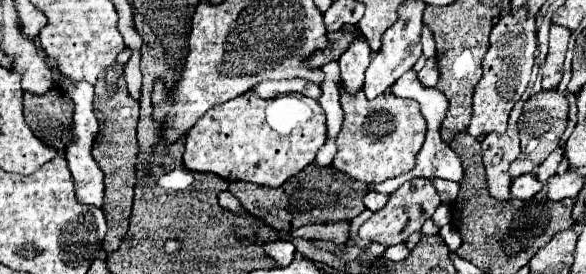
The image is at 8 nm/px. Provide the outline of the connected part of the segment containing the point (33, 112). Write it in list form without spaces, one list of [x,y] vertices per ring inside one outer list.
[[[60,86],[52,88],[48,94],[34,96],[24,94],[24,120],[38,136],[40,142],[54,148],[56,152],[64,152],[70,138],[74,138],[72,132],[72,112],[74,102],[64,94]]]

